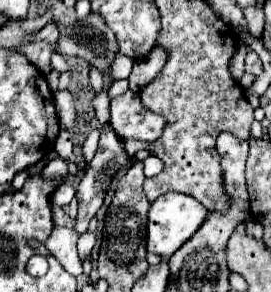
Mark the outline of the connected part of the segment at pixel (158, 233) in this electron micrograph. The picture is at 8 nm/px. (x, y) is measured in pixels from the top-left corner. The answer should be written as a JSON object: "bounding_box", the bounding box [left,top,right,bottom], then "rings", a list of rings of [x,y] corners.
{"bounding_box":[147,193,207,257],"rings":[[[167,193],[167,195],[157,197],[149,209],[147,251],[161,257],[171,257],[199,229],[199,225],[205,221],[205,215],[207,215],[207,209],[189,195]]]}

